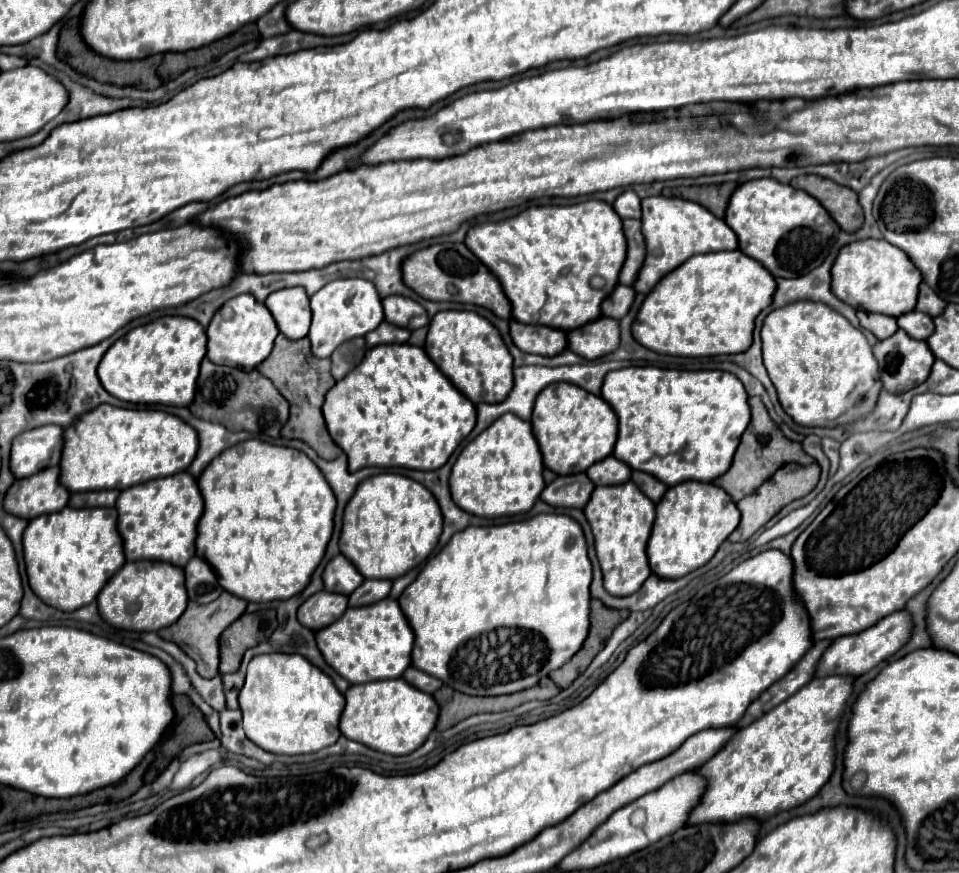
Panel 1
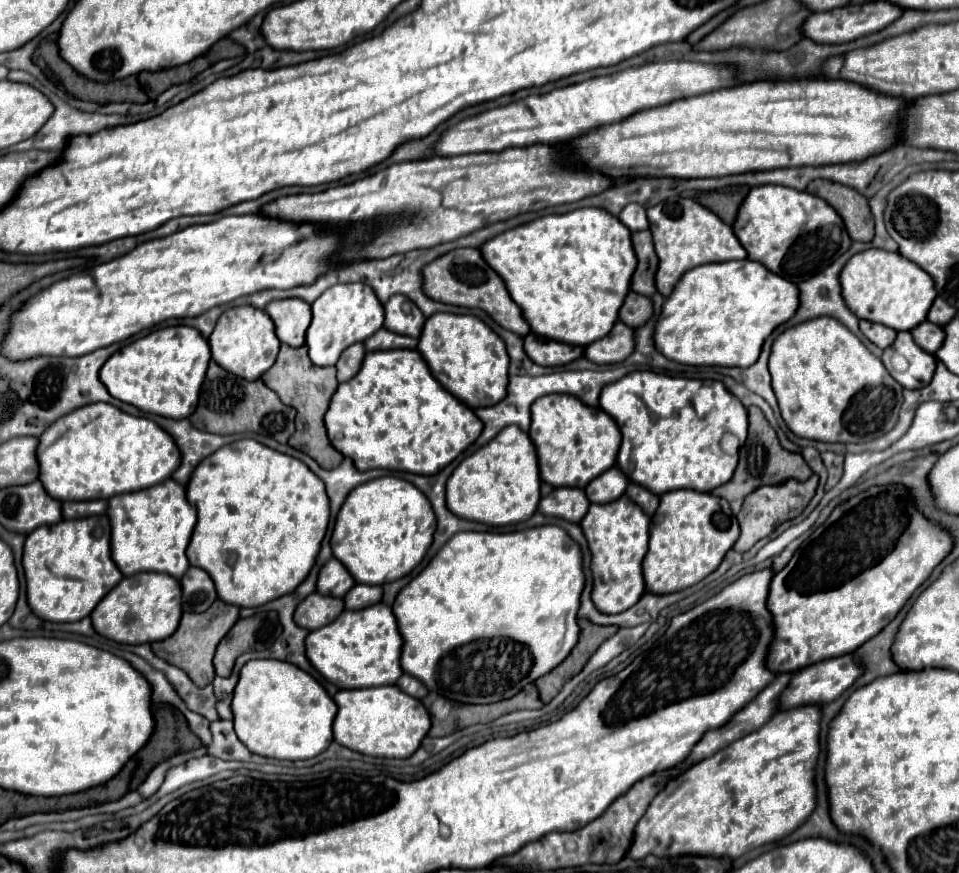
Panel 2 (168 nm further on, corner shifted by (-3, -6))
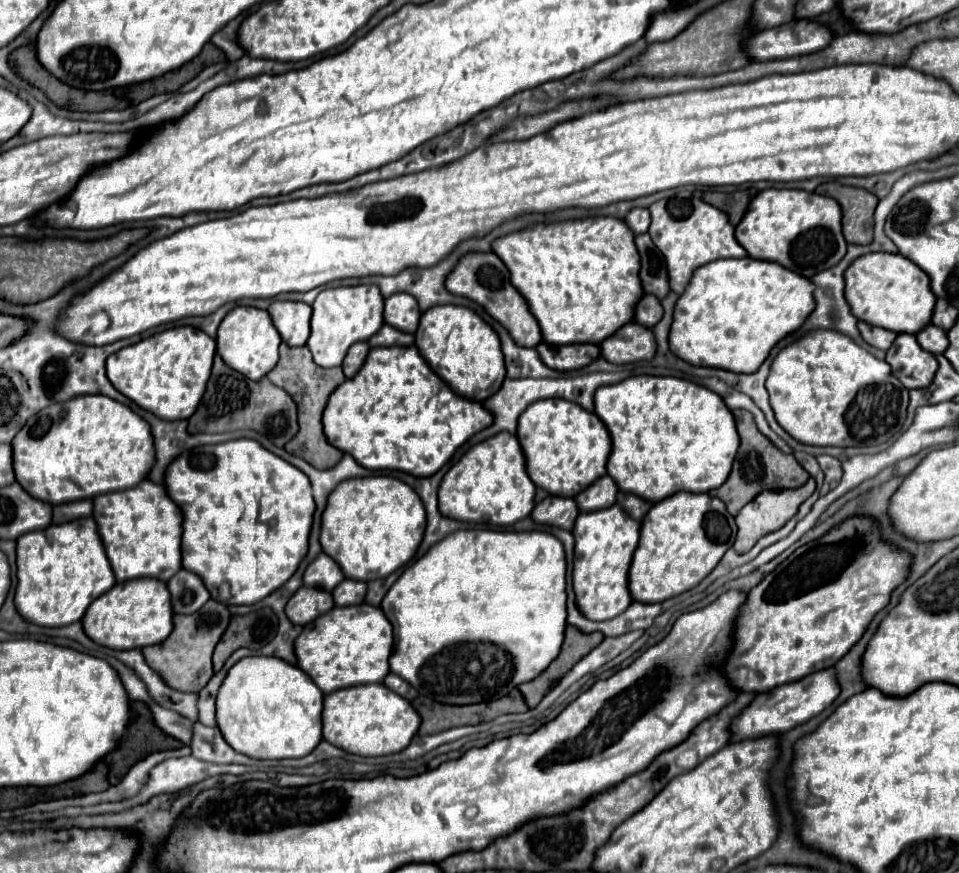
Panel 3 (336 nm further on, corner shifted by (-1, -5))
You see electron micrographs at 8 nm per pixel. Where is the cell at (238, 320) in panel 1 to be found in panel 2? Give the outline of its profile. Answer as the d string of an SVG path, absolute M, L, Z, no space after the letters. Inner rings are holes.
M237 306L221 314L213 334L209 336L213 360L227 372L245 380L259 380L275 362L279 352L279 338L275 336L273 320L255 306Z

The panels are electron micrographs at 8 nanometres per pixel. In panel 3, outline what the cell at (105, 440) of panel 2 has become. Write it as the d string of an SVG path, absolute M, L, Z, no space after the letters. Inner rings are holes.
M81 395L45 407L45 411L39 411L27 421L11 445L17 481L35 499L51 505L131 489L147 479L155 465L155 445L149 423L105 395ZM46 417L49 431L35 431L39 419Z

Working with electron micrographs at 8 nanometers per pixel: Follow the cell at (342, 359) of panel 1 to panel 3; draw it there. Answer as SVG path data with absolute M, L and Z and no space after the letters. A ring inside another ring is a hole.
M359 341L359 343L355 343L353 347L349 347L349 351L347 351L345 359L343 359L343 365L341 365L347 379L353 377L353 375L361 369L361 365L363 365L367 353L369 353L369 345L367 345L365 341Z

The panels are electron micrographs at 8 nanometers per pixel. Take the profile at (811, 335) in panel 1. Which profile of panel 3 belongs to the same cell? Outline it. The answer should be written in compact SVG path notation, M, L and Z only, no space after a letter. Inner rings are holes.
M809 331L809 335L805 333L799 341L783 347L771 363L767 391L777 423L805 445L857 447L885 443L903 429L909 403L907 389L895 379L891 367L839 331Z

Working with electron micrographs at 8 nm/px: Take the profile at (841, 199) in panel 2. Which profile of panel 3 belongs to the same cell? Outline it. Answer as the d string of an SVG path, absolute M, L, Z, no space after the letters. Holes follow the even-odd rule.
M837 181L825 183L823 191L841 205L843 235L847 243L869 245L873 241L873 211L879 199L865 189L847 187Z

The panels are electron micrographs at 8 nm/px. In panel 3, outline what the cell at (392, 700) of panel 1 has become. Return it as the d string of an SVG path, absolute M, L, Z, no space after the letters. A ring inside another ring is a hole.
M357 685L325 695L323 739L347 753L363 757L399 753L409 747L419 725L421 717L415 707L385 685Z

